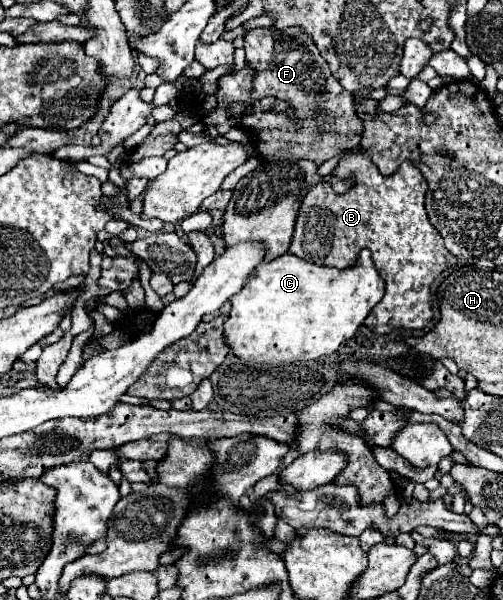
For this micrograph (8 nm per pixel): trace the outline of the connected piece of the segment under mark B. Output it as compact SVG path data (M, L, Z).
M344 151L336 169L332 171L338 179L352 179L354 185L338 195L334 193L332 185L328 181L322 181L314 185L306 197L302 199L294 237L290 243L290 253L294 253L300 259L308 261L320 261L328 267L348 267L356 261L356 253L360 249L370 249L372 261L386 281L386 293L382 301L372 309L372 313L366 317L366 325L374 333L388 333L390 329L422 329L432 319L432 303L430 303L430 285L438 273L444 269L456 265L456 257L444 247L444 239L438 235L438 231L428 221L426 209L424 209L424 197L426 197L426 181L420 171L416 171L416 165L412 161L404 161L396 173L382 175L378 167L372 163L372 159L358 151Z

